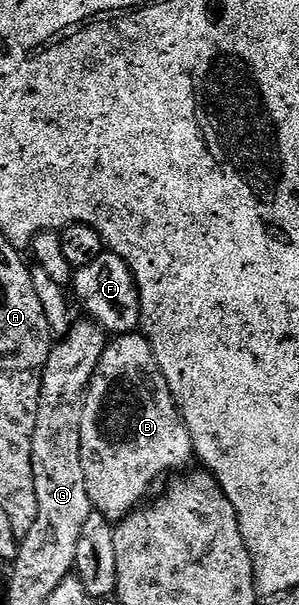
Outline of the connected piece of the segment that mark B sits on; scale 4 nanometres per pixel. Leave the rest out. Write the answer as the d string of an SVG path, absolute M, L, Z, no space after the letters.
M139 332L117 336L109 340L108 346L104 348L84 398L80 454L82 471L86 475L86 491L92 500L93 510L113 523L122 520L133 509L143 506L149 496L147 493L159 477L167 478L177 471L187 470L191 466L188 464L194 461L190 431L176 410L166 379L160 374L152 354L152 344Z

